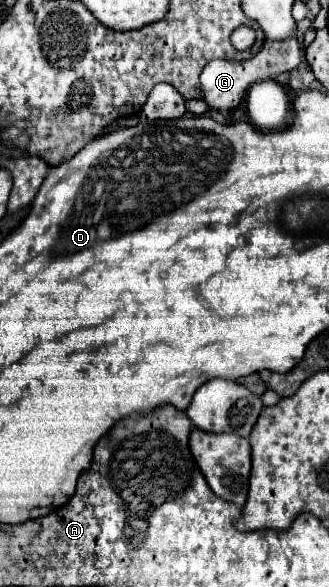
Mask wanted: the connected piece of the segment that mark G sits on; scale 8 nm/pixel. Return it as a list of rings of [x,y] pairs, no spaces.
[[[291,37],[289,41],[283,41],[283,43],[275,43],[275,41],[269,41],[263,45],[263,49],[247,59],[247,61],[209,61],[203,71],[201,71],[201,77],[199,77],[199,87],[201,87],[201,93],[203,93],[203,101],[211,107],[211,109],[233,109],[241,103],[247,87],[255,81],[265,81],[265,79],[271,79],[271,77],[277,77],[285,71],[293,71],[301,61],[301,47],[297,43],[297,37]]]

